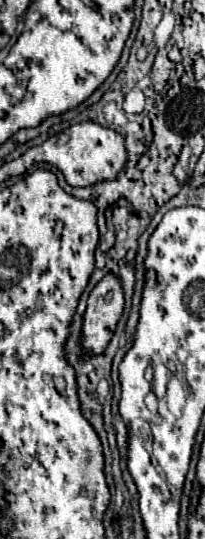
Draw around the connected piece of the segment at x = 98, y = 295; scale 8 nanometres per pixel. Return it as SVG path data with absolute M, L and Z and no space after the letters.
M106 274L88 296L82 318L82 348L86 356L98 356L106 350L116 324L122 316L124 292L114 274Z

